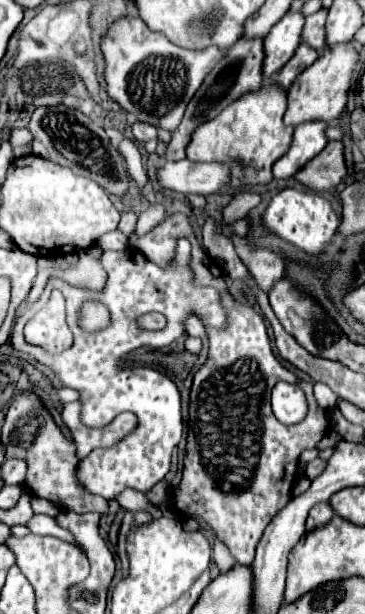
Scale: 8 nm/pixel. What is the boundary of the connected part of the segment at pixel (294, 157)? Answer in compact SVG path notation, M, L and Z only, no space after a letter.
M322 120L304 122L296 126L290 150L280 160L276 160L276 164L272 166L274 178L282 180L282 178L294 176L306 162L310 162L316 154L320 154L324 146L328 144L326 128L328 124Z

